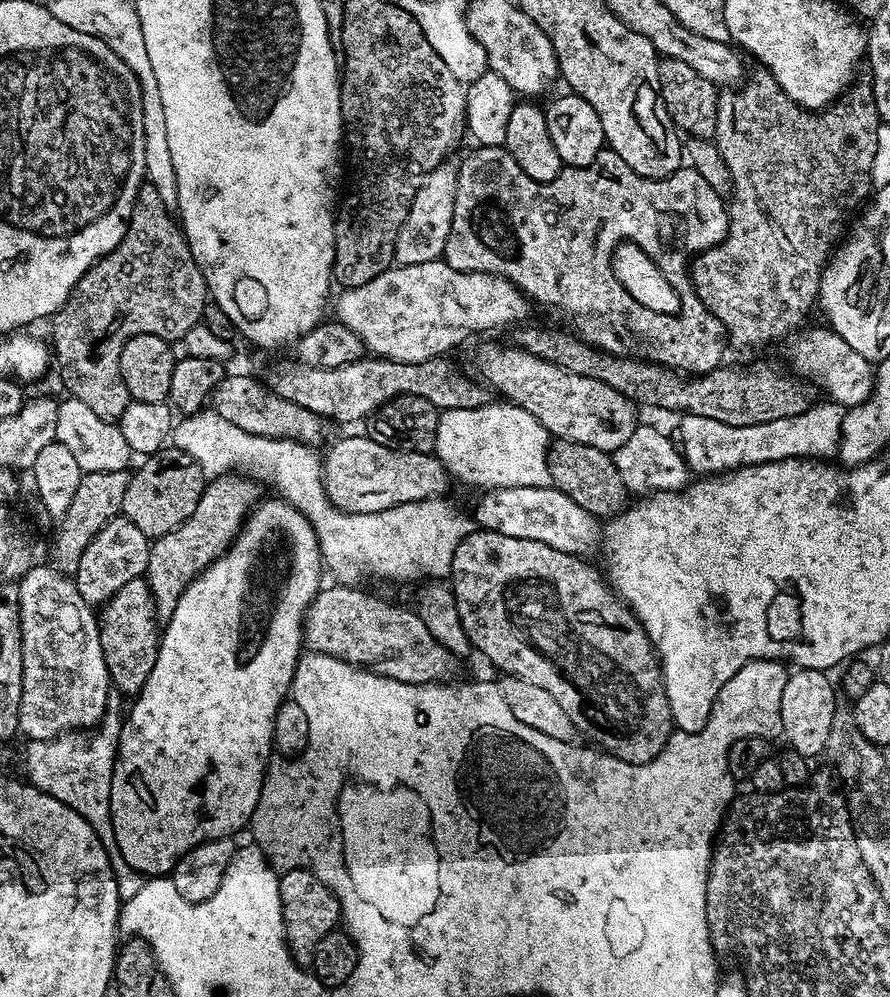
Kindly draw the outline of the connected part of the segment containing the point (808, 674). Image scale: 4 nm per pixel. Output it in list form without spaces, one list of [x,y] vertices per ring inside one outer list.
[[[819,668],[795,669],[789,673],[785,689],[782,690],[781,735],[788,740],[787,747],[791,751],[802,754],[809,760],[815,759],[816,755],[821,755],[827,749],[830,730],[838,711],[838,694],[827,676],[829,675]]]

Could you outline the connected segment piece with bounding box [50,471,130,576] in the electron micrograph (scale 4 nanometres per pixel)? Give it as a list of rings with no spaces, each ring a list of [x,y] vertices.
[[[86,472],[81,475],[78,482],[78,491],[74,493],[74,499],[70,502],[70,510],[59,517],[56,533],[52,536],[52,560],[51,567],[57,568],[63,576],[72,576],[78,570],[78,562],[90,546],[90,542],[116,516],[121,515],[124,499],[126,498],[126,486],[130,476],[123,472]]]

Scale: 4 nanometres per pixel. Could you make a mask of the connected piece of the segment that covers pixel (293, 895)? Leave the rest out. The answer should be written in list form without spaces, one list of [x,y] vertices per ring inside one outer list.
[[[292,868],[280,876],[280,901],[284,919],[284,940],[290,954],[301,966],[311,965],[314,946],[326,938],[326,934],[337,931],[340,919],[340,903],[328,887],[308,868]]]

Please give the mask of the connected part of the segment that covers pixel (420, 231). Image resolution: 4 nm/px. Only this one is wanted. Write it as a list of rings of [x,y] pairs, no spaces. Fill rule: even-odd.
[[[445,162],[423,177],[422,183],[412,199],[408,217],[404,220],[400,233],[396,235],[394,260],[397,265],[421,264],[443,257],[446,238],[450,234],[450,222],[454,218],[457,171],[455,163]]]

